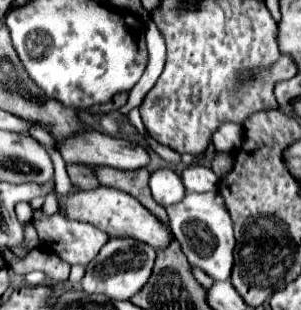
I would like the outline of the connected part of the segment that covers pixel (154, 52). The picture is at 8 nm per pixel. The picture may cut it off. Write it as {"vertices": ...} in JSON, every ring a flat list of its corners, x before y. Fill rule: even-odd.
{"vertices":[[149,20,147,24,147,32,145,32,145,38,147,38,147,50,149,50,149,62,147,62,147,68,141,76,141,80,133,86,133,90,129,92,129,100,125,106,119,108,119,114,127,118,127,114,137,108,145,94,153,88,153,84,157,82,161,70,163,70,163,64,165,64,165,42,163,42,163,36,161,32,157,30,157,26,153,24,153,20]]}

